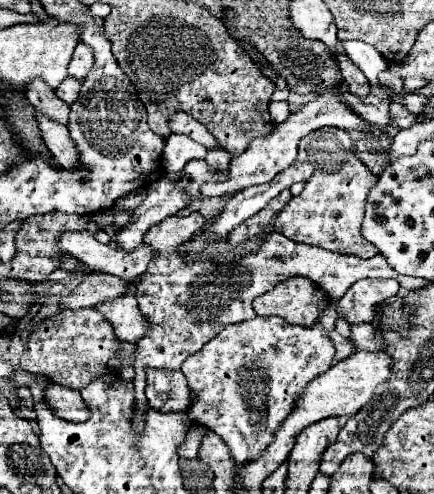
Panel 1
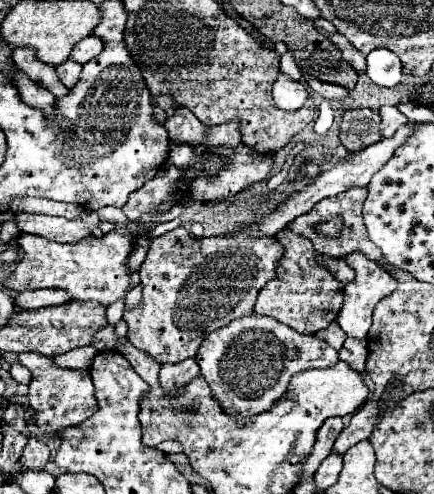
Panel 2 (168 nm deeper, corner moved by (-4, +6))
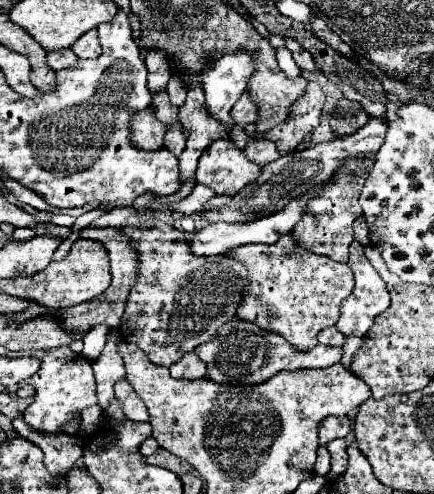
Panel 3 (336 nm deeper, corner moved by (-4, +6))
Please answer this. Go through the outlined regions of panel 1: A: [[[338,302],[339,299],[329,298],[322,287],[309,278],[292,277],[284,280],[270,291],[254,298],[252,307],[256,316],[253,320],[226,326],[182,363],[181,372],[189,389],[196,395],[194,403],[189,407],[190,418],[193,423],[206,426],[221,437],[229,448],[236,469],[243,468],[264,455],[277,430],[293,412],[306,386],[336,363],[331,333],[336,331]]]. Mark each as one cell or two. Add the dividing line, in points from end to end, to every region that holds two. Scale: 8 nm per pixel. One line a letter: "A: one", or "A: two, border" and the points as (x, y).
A: two, border (331, 299), (319, 311), (314, 322), (308, 326), (292, 324), (279, 316), (256, 315)

